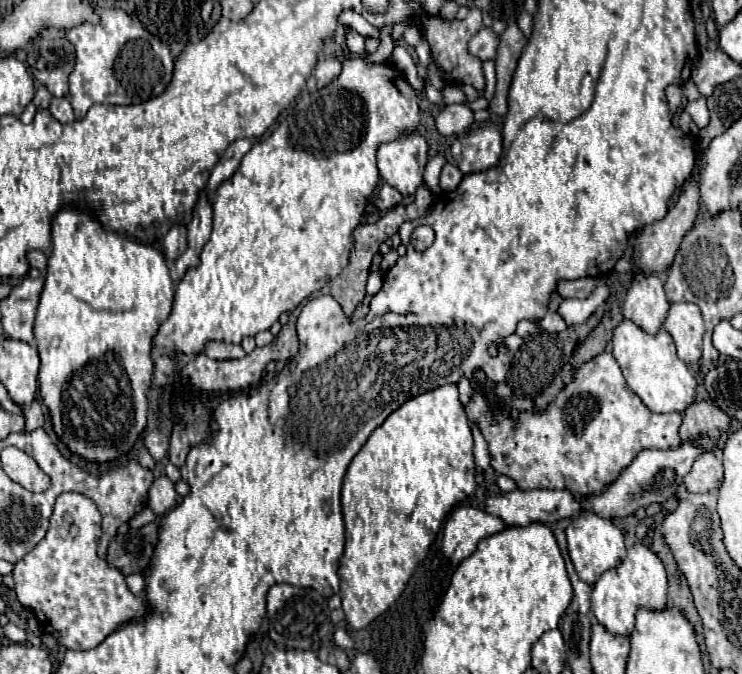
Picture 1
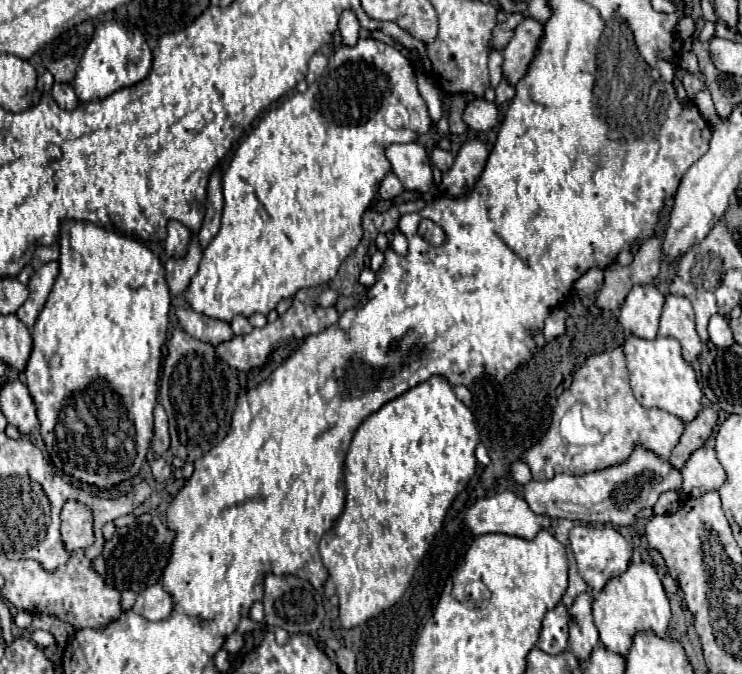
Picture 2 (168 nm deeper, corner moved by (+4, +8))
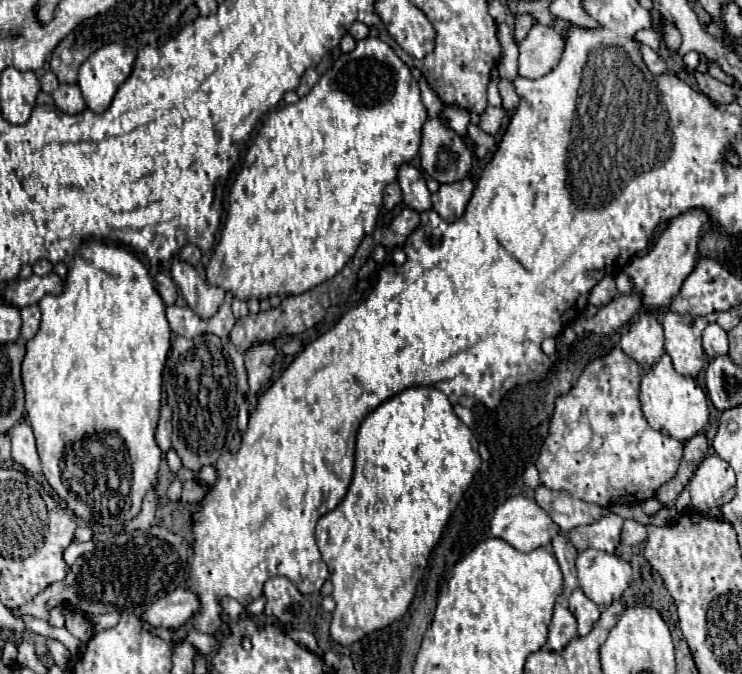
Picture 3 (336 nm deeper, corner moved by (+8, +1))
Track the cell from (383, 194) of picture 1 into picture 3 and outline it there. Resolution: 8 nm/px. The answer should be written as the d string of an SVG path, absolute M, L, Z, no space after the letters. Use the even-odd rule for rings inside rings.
M390 183L386 189L384 189L384 207L386 209L392 209L396 203L402 201L402 191L398 187L398 183Z

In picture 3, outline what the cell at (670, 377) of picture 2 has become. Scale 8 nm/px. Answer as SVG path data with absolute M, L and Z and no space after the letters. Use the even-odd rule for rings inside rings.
M666 353L656 361L652 369L646 369L642 373L640 381L640 403L644 417L648 419L650 427L656 431L670 435L678 441L688 441L692 435L704 429L708 423L708 399L706 393L700 389L700 385L692 377L684 377L674 371L672 361Z

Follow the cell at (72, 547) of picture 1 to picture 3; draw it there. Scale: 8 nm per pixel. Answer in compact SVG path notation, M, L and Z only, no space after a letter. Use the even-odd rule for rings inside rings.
M178 587L176 591L154 601L142 613L142 621L146 621L152 627L180 627L194 615L196 609L198 609L196 595L184 587Z

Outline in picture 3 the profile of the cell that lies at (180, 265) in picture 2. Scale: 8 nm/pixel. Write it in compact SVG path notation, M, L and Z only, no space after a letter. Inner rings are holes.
M166 275L158 277L156 289L158 289L158 293L160 293L160 297L164 299L166 305L174 305L174 301L178 297L178 287L176 287L176 283L170 277L166 277Z

